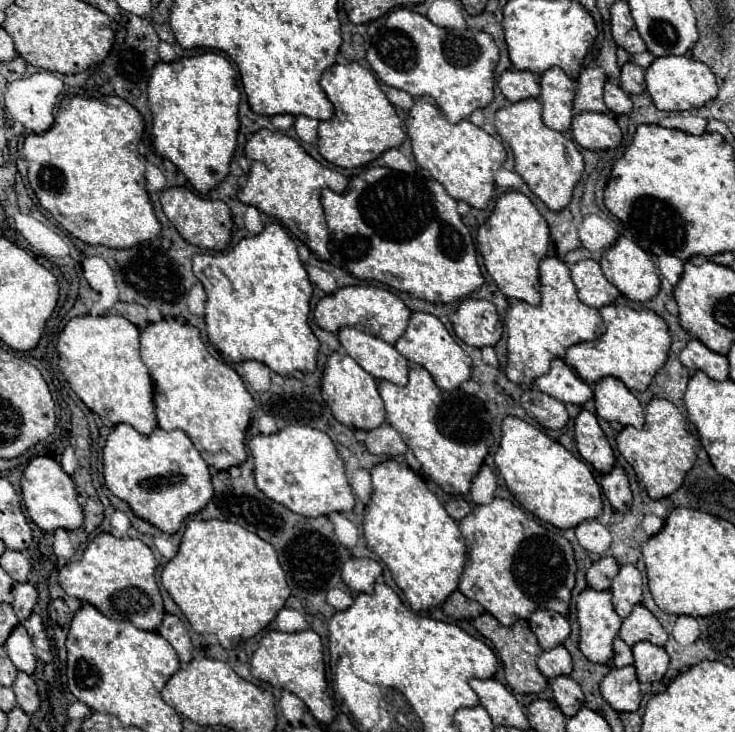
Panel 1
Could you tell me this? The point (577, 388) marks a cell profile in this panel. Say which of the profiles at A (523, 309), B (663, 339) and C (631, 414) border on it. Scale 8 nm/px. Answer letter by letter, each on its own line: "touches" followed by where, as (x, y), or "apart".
A: touches (548, 369)
B: touches (575, 372)
C: touches (592, 390)

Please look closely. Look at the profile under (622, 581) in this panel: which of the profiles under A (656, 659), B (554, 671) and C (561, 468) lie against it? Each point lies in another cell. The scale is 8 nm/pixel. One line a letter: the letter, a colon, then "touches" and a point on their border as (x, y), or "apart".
A: apart
B: apart
C: apart

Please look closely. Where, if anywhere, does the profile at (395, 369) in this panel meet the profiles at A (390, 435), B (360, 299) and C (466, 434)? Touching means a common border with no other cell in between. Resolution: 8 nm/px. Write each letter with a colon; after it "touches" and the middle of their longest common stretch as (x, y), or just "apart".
A: apart
B: touches (365, 332)
C: touches (394, 382)

